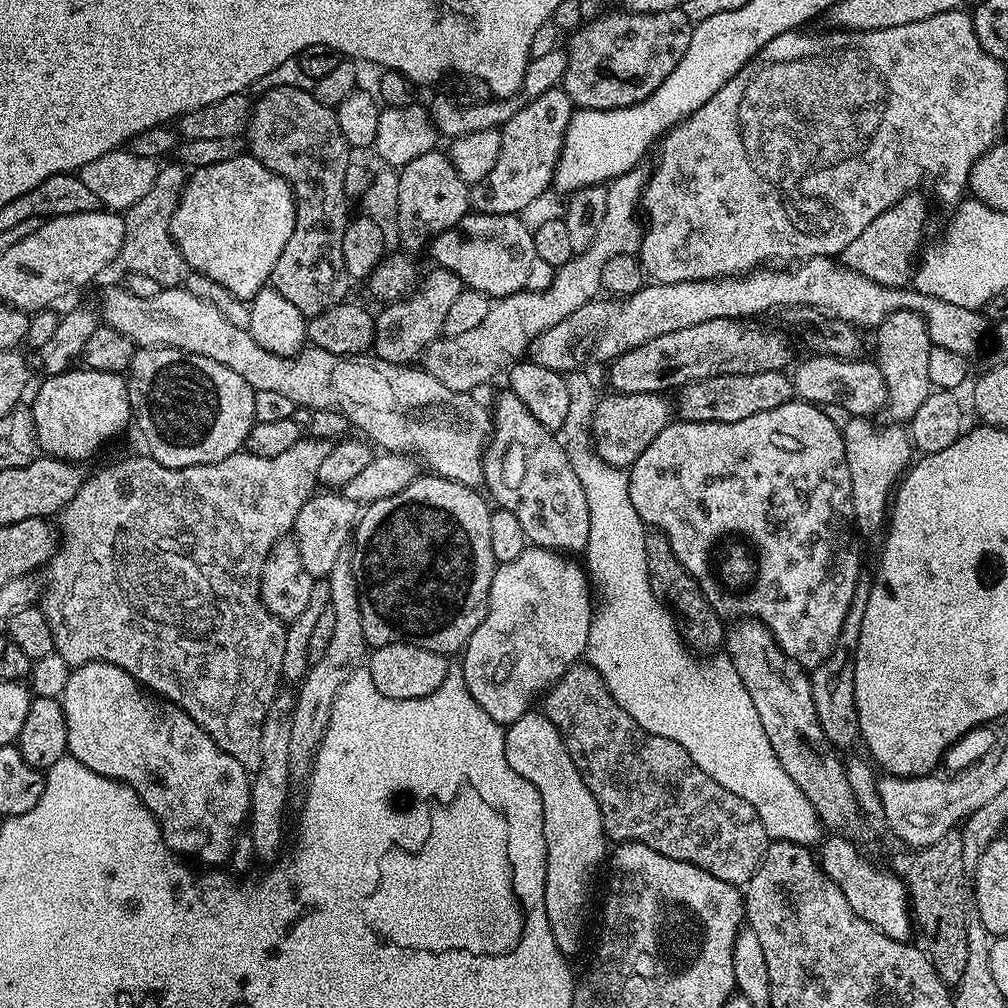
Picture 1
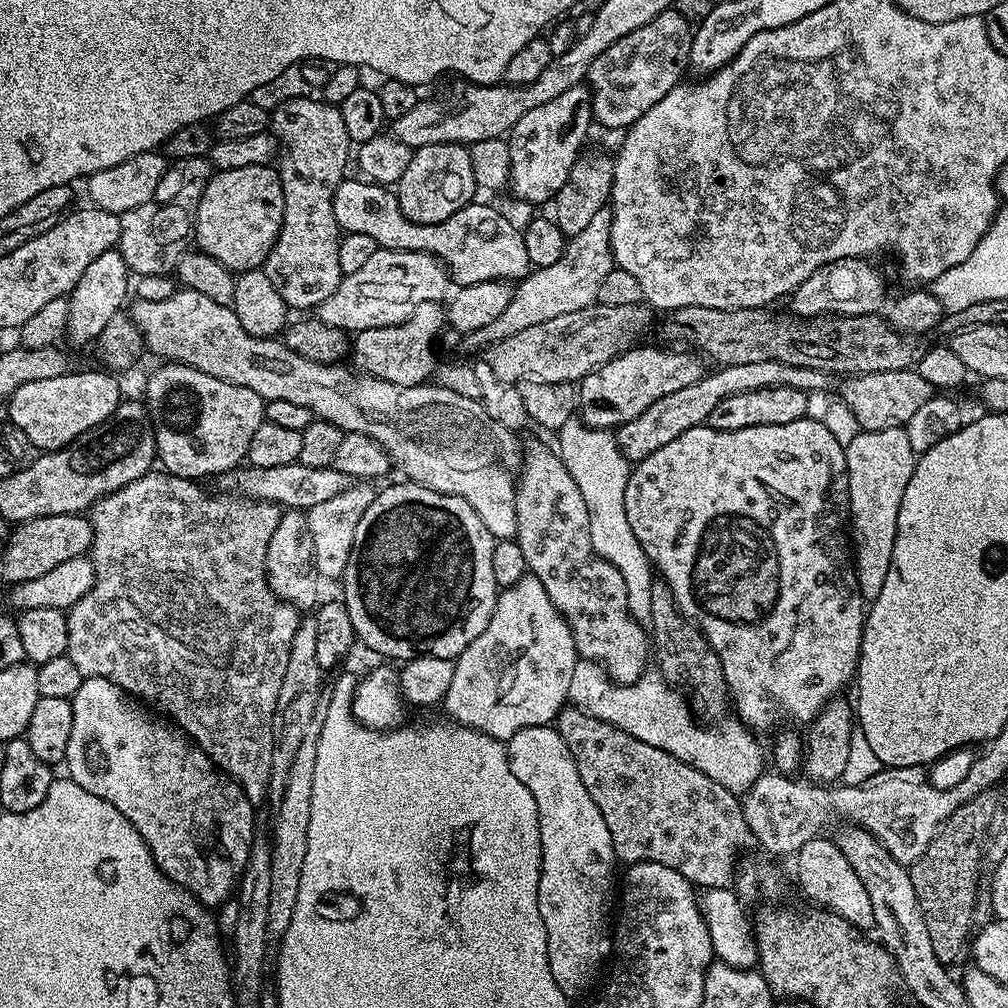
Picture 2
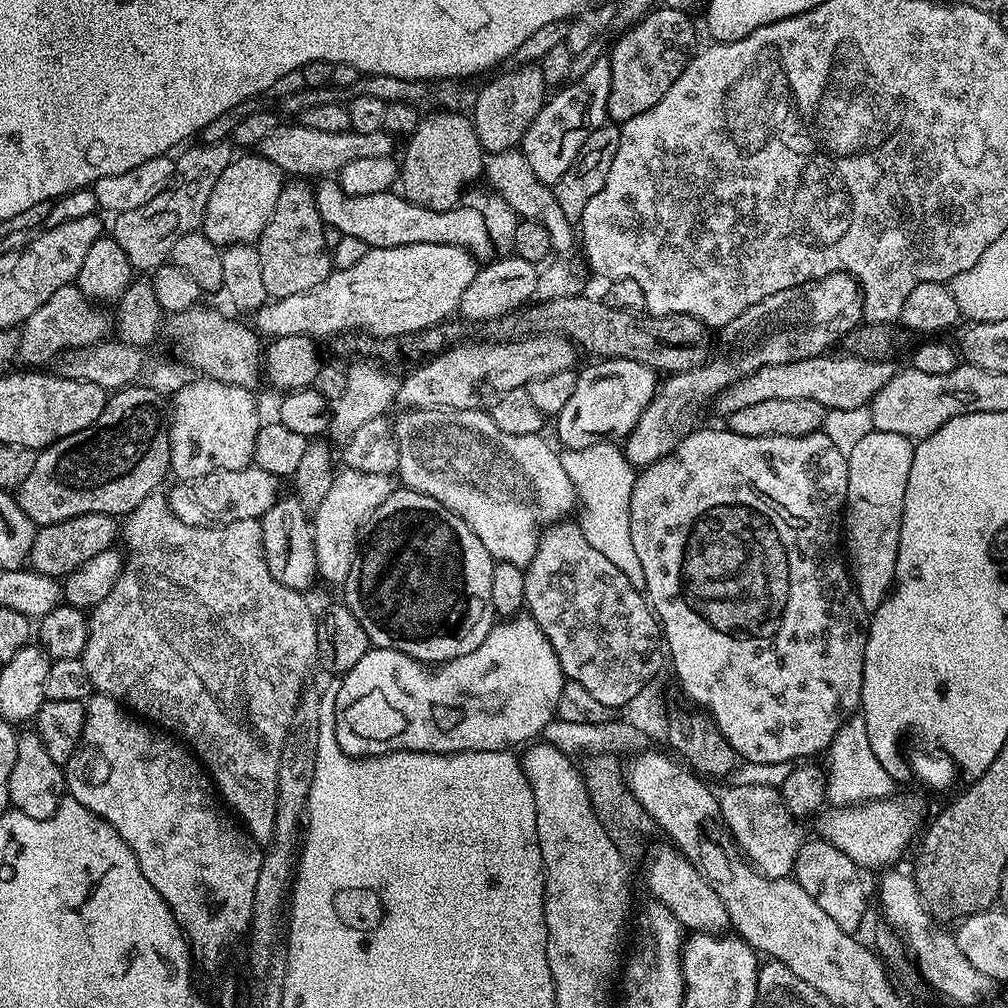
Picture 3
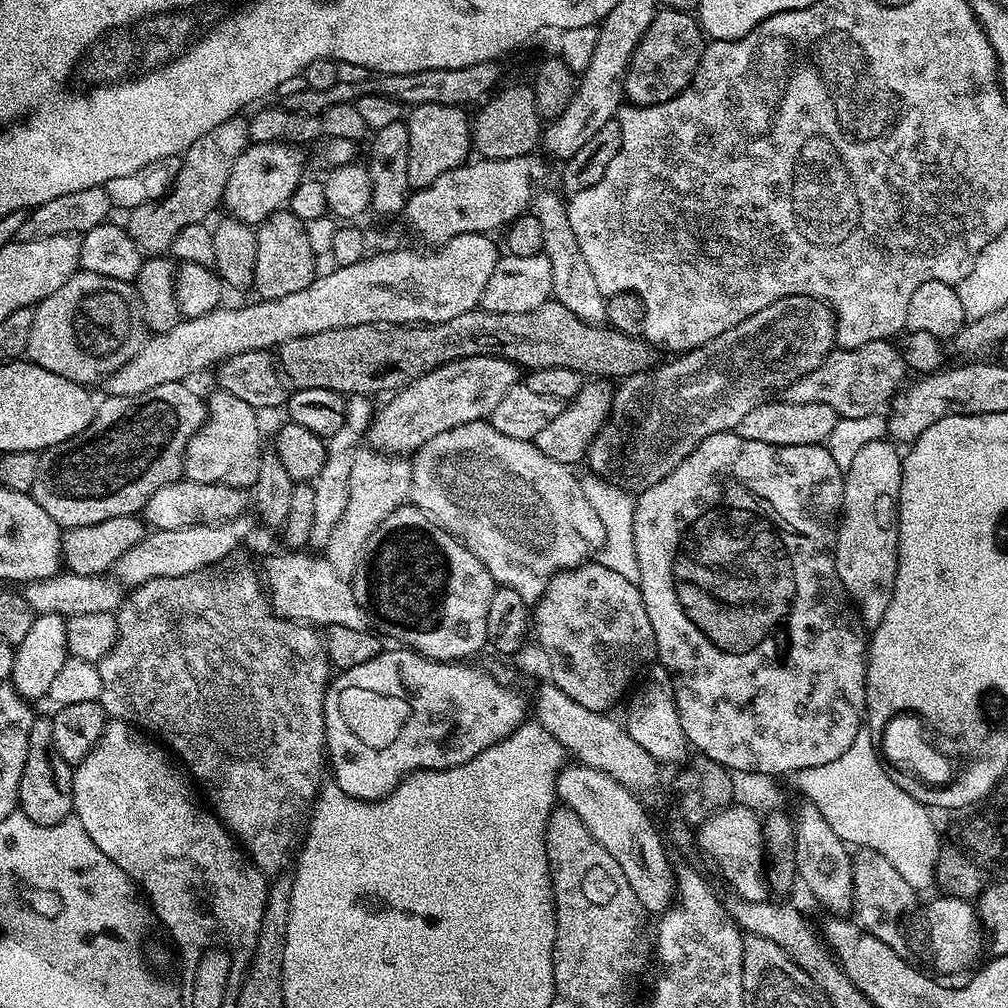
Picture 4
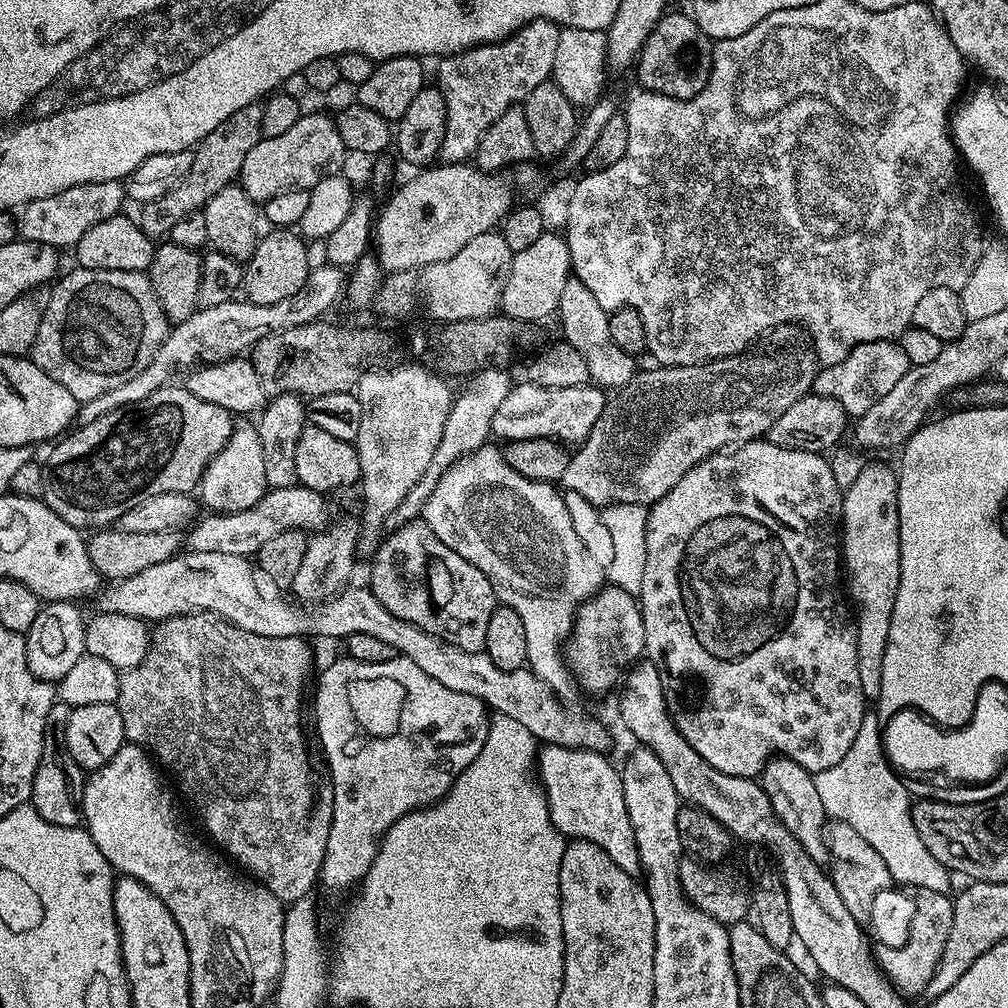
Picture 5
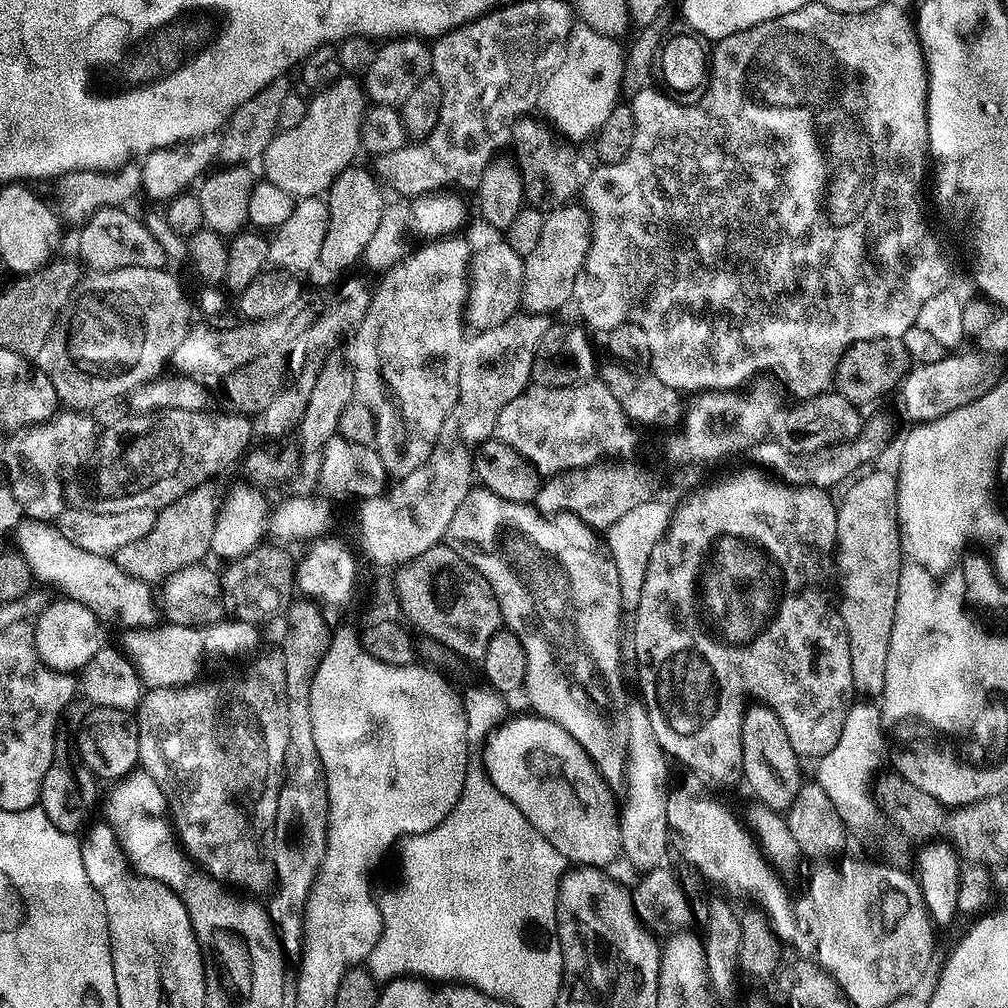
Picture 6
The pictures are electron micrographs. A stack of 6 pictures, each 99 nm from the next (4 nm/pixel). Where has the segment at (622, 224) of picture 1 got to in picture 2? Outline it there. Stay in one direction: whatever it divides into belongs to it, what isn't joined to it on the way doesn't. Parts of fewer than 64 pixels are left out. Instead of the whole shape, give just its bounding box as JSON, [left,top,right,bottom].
[463,207,614,348]

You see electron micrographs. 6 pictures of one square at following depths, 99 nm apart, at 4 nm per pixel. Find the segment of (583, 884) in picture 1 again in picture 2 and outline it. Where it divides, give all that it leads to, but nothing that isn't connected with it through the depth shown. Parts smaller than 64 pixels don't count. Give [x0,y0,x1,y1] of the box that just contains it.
[506,724,618,990]

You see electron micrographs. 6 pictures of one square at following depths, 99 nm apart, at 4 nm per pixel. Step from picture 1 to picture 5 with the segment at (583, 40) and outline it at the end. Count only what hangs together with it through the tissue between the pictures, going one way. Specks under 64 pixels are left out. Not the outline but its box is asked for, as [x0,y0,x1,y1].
[634,11,713,100]

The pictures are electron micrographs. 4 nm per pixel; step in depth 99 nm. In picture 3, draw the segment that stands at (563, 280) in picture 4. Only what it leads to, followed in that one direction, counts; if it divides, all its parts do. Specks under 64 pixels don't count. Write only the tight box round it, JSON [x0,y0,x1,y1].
[484,148,578,253]

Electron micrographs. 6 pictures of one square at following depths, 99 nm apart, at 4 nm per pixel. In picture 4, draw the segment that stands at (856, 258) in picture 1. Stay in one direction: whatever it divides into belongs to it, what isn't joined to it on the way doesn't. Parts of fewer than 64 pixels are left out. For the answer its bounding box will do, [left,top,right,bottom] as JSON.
[586,296,836,490]

